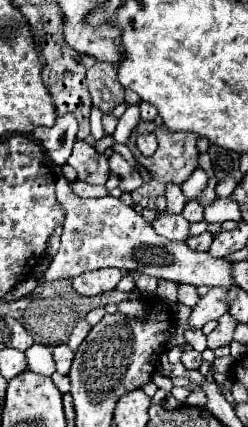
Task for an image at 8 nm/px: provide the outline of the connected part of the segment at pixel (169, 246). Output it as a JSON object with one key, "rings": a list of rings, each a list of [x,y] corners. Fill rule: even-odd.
{"rings":[[[67,179],[56,181],[56,197],[64,209],[64,233],[60,253],[52,259],[50,267],[42,275],[34,275],[38,285],[54,279],[72,279],[92,269],[116,267],[120,271],[138,269],[140,273],[152,277],[164,277],[176,283],[190,285],[210,285],[210,287],[230,287],[232,273],[230,263],[214,259],[208,253],[192,251],[184,241],[168,241],[160,237],[142,215],[132,207],[124,205],[120,199],[106,195],[100,199],[82,199],[74,195],[66,183]]]}

